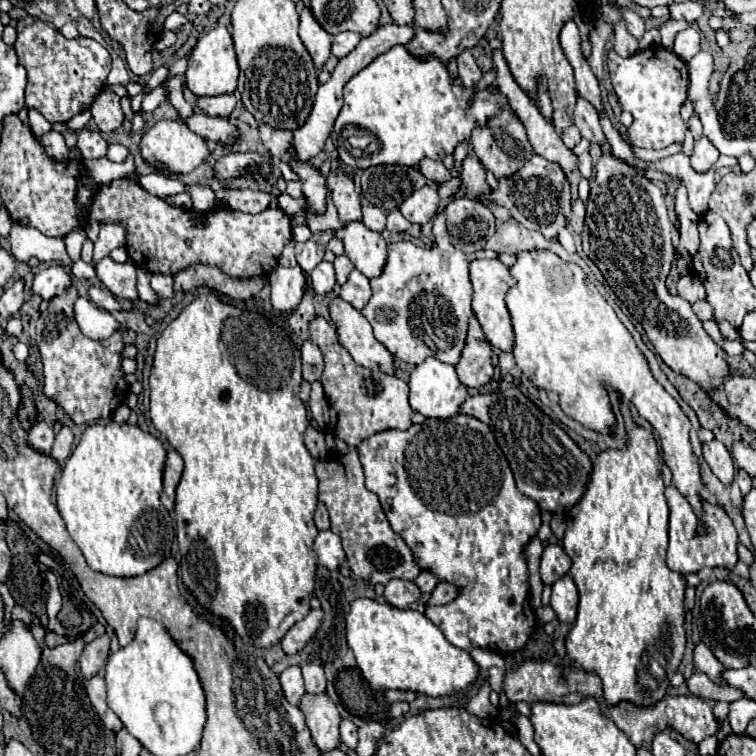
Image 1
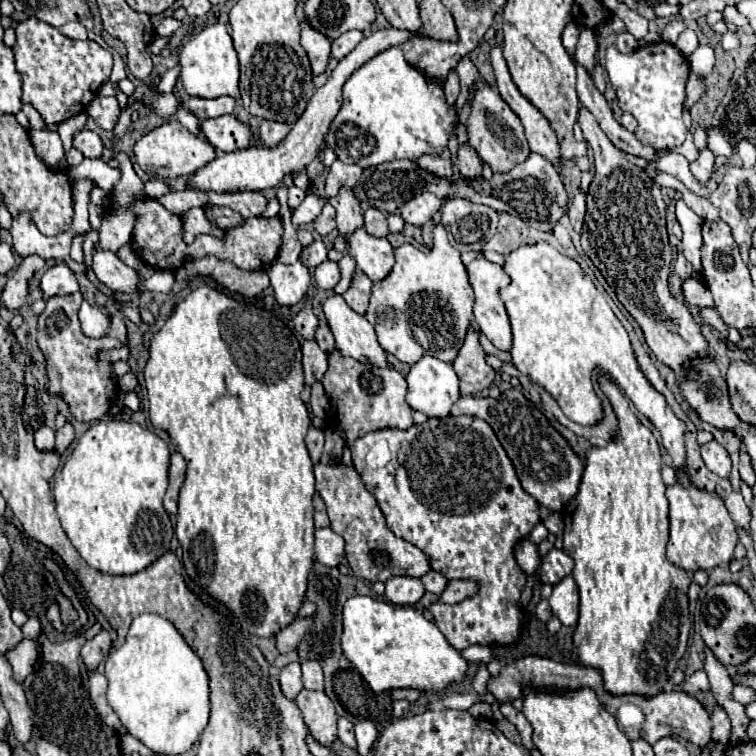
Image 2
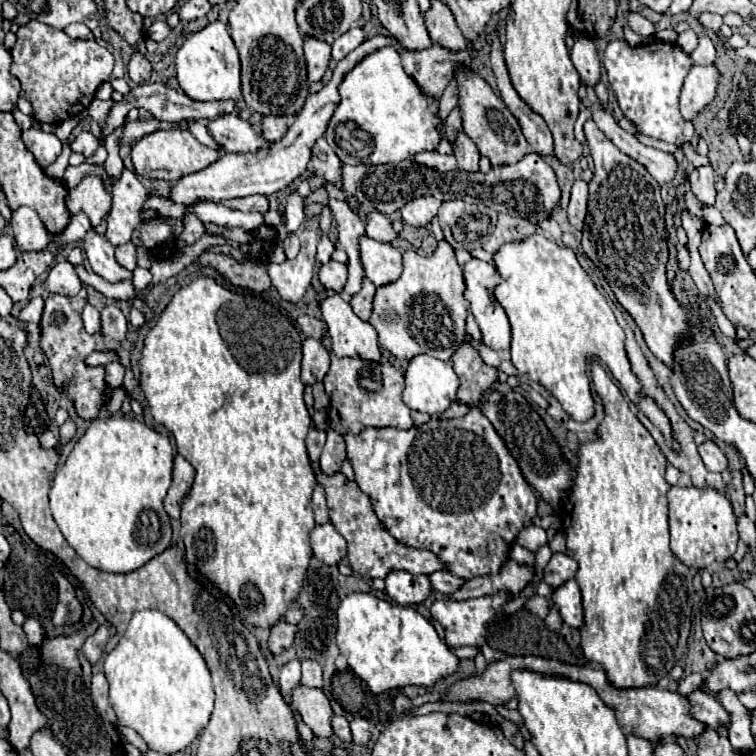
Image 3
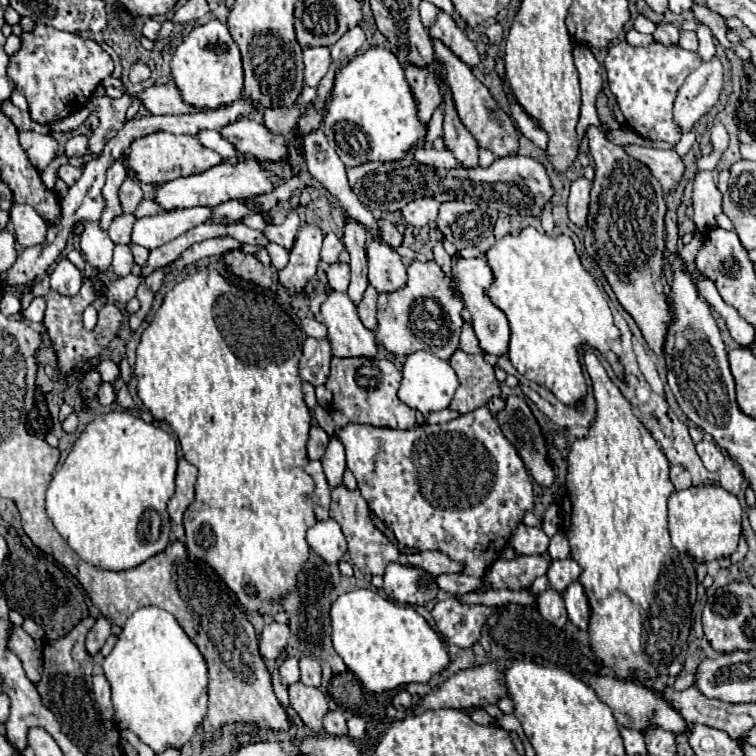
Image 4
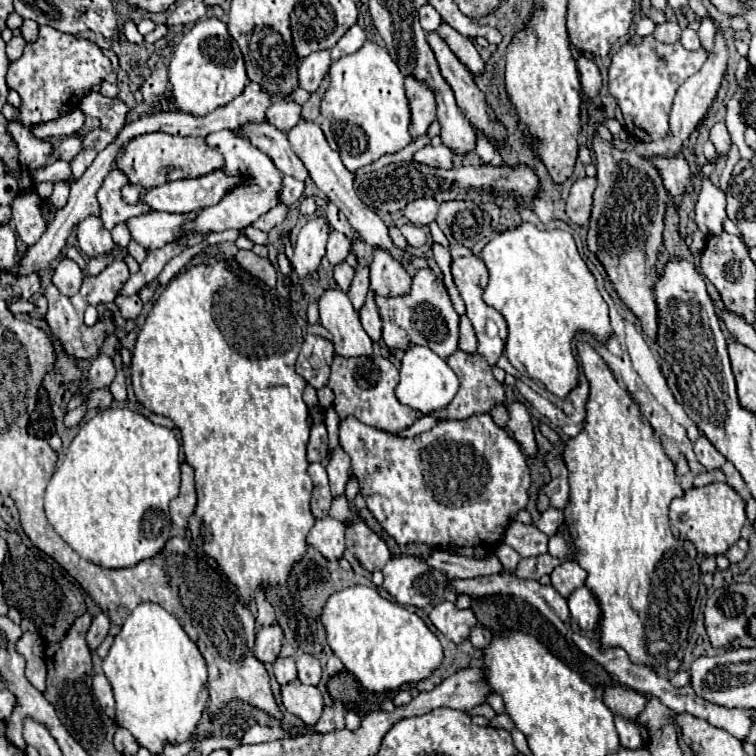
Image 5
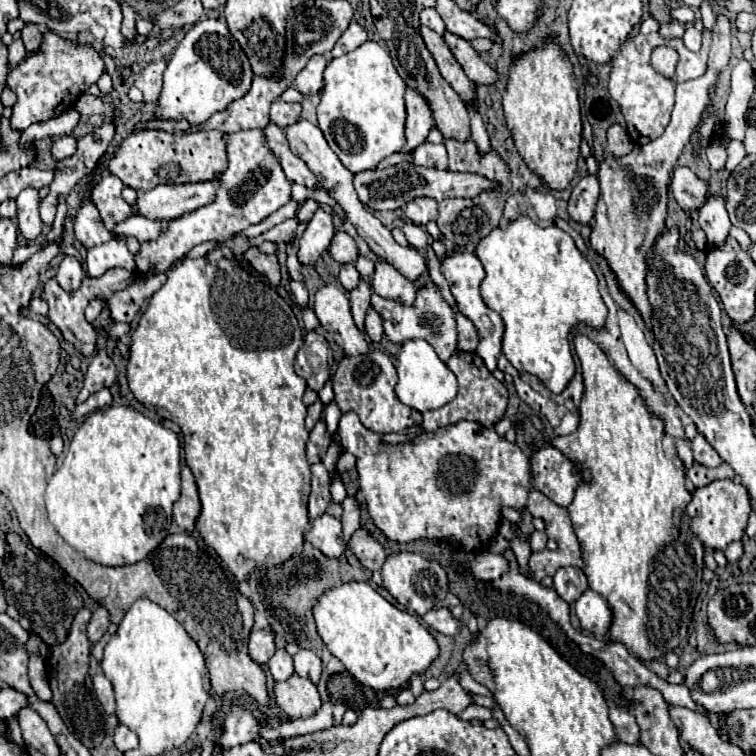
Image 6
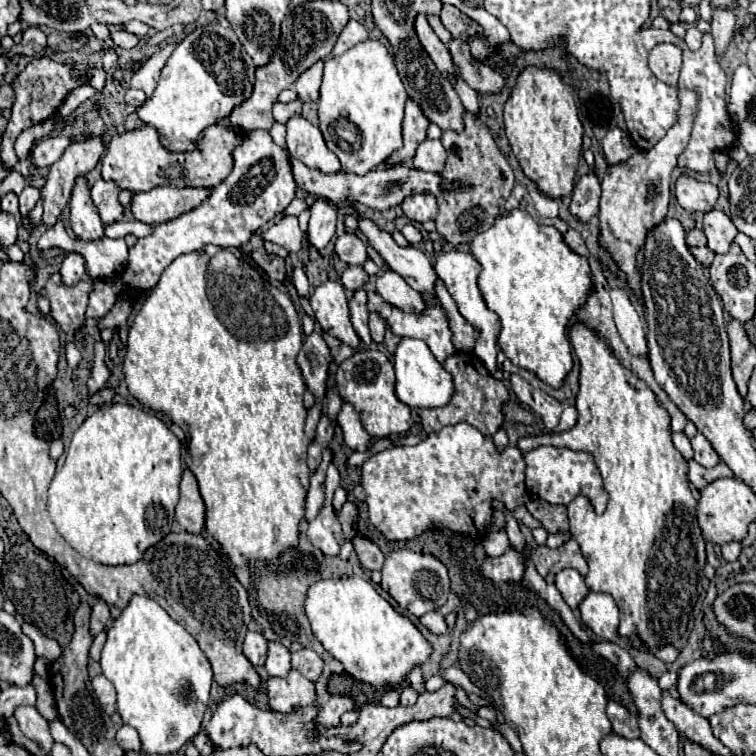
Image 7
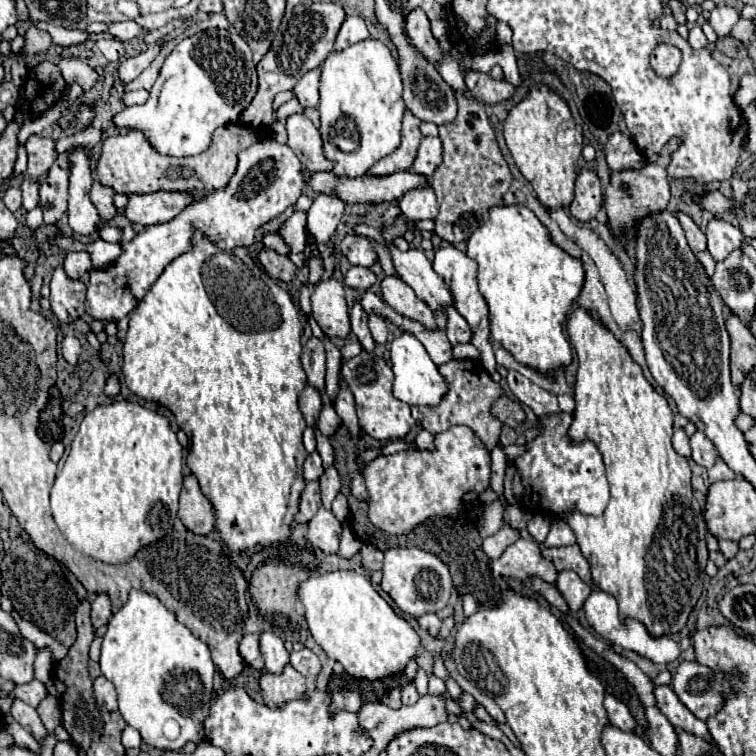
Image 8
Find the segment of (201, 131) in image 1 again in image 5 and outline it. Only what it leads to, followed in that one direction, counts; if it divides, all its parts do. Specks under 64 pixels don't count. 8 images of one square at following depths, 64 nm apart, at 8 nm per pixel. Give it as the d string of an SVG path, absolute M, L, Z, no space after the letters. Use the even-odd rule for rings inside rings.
M268 122L244 124L244 128L236 128L232 132L236 132L236 136L248 136L248 140L252 140L252 146L260 148L260 152L264 152L276 164L276 168L282 170L282 174L288 174L298 180L306 180L308 176L306 166L292 152L292 146L284 132L276 130Z

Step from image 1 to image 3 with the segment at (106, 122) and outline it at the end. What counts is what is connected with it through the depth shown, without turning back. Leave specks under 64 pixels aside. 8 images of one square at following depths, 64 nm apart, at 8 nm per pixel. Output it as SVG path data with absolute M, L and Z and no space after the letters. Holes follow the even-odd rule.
M94 98L86 112L88 112L88 116L92 116L104 128L104 124L108 120L108 112L112 110L112 104L114 104L112 98L110 100L98 100L98 98Z

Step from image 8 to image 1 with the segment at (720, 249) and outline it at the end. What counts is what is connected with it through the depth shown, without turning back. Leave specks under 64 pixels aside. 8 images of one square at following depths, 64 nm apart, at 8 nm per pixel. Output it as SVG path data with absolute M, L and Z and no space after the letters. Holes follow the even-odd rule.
M702 136L702 138L694 140L690 164L696 172L708 172L712 168L712 164L718 160L718 156L720 156L720 152L716 150L716 146L706 136Z

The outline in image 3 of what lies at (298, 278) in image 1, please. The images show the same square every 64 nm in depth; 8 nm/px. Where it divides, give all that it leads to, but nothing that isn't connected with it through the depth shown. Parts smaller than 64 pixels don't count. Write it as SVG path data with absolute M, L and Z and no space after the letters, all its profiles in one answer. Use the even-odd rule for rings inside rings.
M302 230L300 240L302 240L302 248L296 260L284 262L280 266L268 266L272 286L278 290L280 298L288 302L300 302L314 276L314 264L316 264L314 256L316 256L318 234L310 230Z

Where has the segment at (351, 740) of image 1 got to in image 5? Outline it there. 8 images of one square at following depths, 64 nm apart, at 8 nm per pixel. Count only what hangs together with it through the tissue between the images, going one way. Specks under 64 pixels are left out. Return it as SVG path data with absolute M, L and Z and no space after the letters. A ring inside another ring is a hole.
M326 706L322 712L322 718L318 720L316 726L312 726L312 730L326 734L326 732L334 732L344 728L344 706Z

